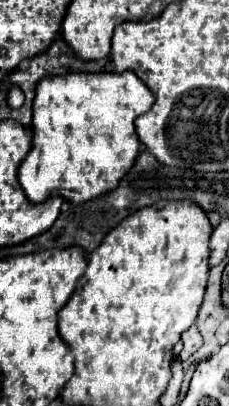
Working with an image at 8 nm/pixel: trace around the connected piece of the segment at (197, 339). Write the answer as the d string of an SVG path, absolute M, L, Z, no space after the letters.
M193 324L189 330L183 332L181 340L183 340L183 350L181 350L181 354L179 354L179 360L187 360L187 358L203 344L201 334L199 334L199 330L197 330L195 324Z

